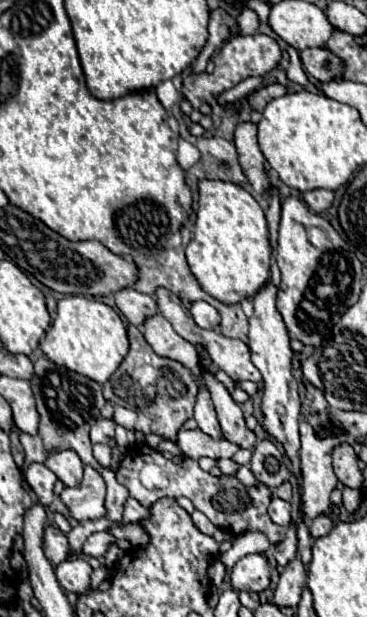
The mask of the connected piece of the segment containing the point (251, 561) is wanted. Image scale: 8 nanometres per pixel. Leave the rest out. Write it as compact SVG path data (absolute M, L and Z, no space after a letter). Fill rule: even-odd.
M245 555L231 569L231 587L235 591L261 593L269 587L269 563L263 555Z

